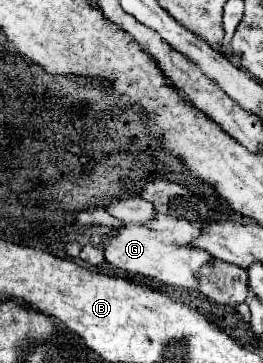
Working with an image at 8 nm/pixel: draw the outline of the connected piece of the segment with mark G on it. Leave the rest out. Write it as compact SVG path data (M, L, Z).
M156 214L154 222L126 224L124 228L116 228L116 236L106 244L106 260L124 272L156 278L168 286L198 292L200 268L214 260L214 256L210 256L206 250L192 246L194 238L198 238L198 232L202 230L188 220Z

